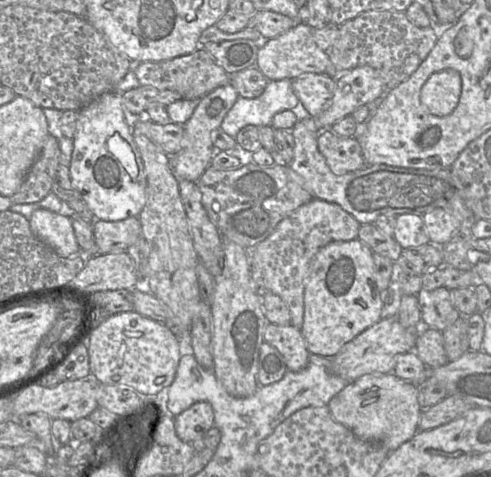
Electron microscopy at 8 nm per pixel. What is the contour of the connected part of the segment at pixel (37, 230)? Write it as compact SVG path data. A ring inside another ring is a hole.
M38 209L31 214L29 224L32 232L59 256L69 258L80 253L70 217Z

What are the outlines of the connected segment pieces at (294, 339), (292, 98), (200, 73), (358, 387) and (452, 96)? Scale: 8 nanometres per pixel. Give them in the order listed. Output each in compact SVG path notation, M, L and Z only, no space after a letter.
M268 323L263 337L264 342L281 353L289 371L299 372L307 367L310 353L299 329L291 324L281 326Z
M291 79L268 81L260 96L253 99L238 97L219 129L235 138L245 126L271 126L275 114L286 110L296 112L299 105Z
M198 47L188 55L167 61L134 64L132 70L140 86L175 91L185 100L199 100L216 88L226 85L230 80L230 75L214 62L211 55L203 47Z
M375 373L349 382L330 400L328 408L334 420L356 437L383 445L388 453L413 438L419 431L422 414L417 384L400 379L394 373Z
M446 68L429 76L420 92L420 101L438 117L451 114L459 103L462 83L458 71Z

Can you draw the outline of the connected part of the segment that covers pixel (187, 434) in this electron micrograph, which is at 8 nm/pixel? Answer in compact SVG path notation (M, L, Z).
M196 402L174 417L177 436L191 443L204 436L214 426L214 411L208 402Z

